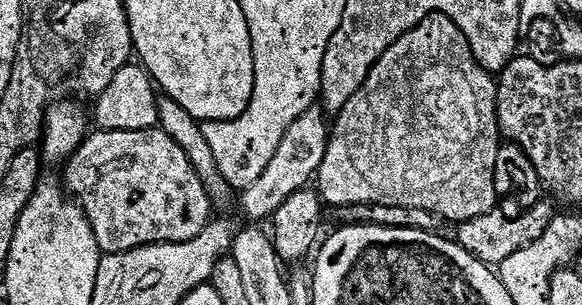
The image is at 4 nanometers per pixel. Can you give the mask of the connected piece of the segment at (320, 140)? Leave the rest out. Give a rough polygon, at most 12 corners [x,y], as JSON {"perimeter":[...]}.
{"perimeter":[[310,106],[289,124],[269,168],[242,191],[270,219],[325,160],[329,118]]}

